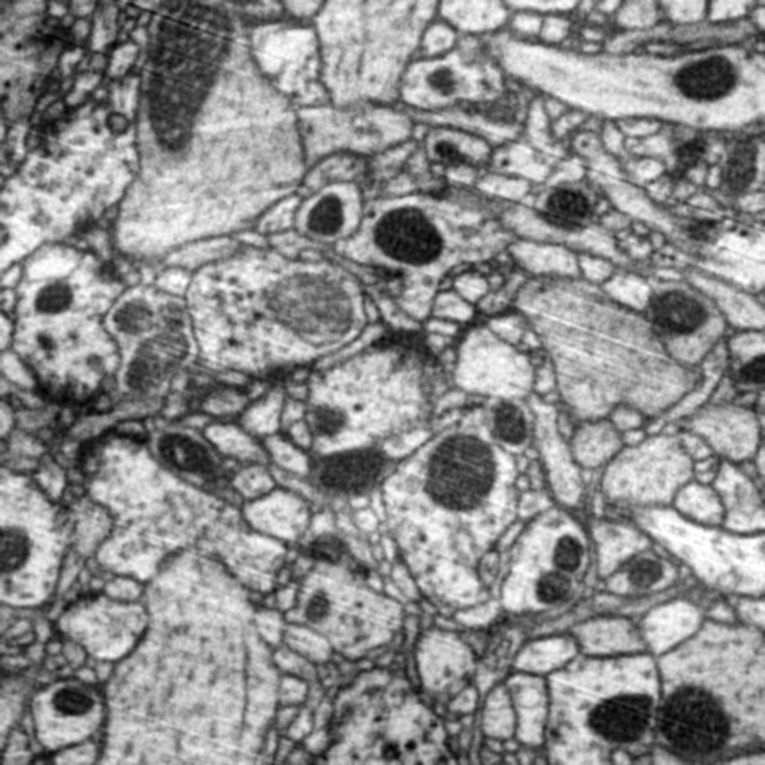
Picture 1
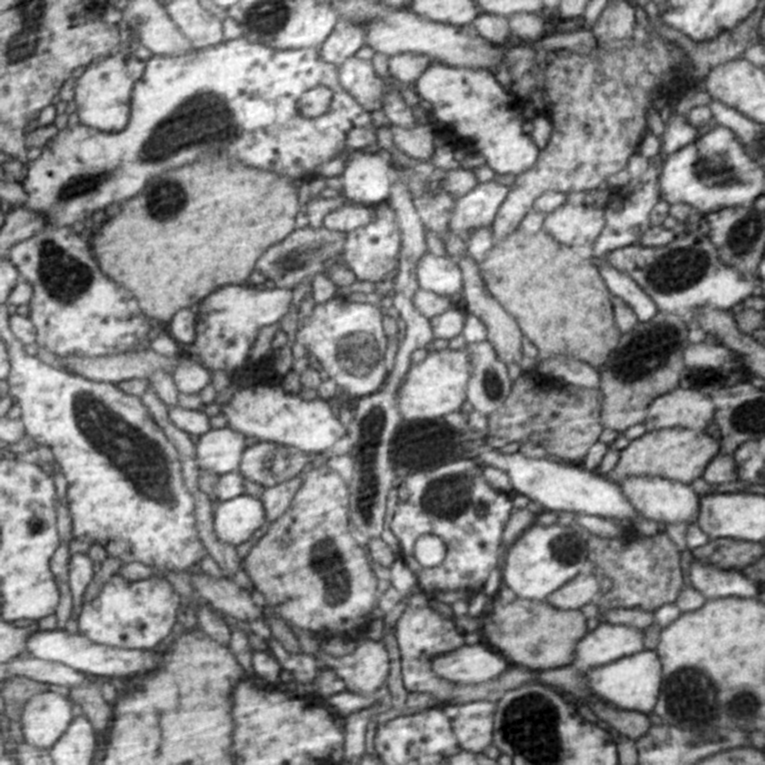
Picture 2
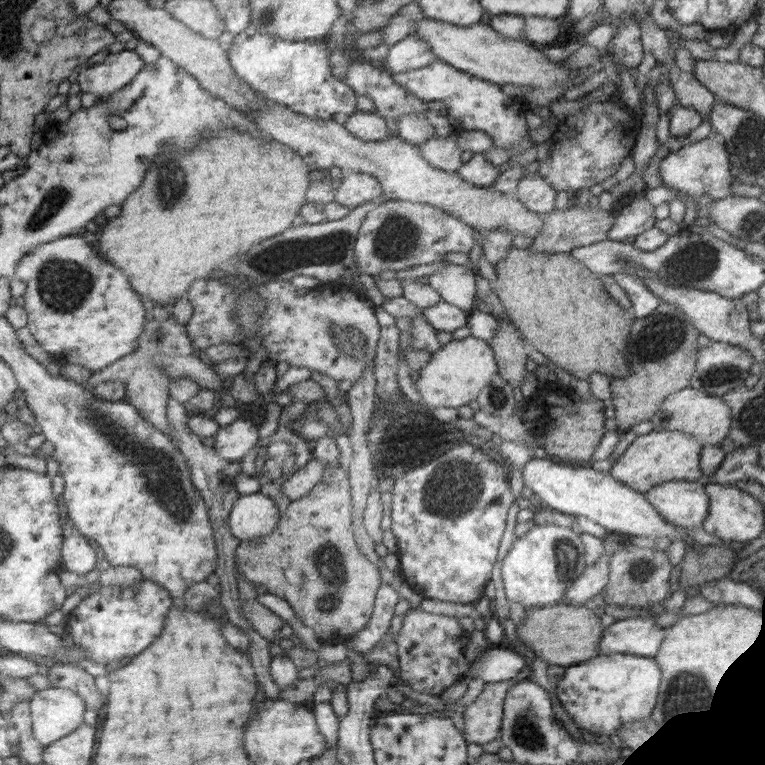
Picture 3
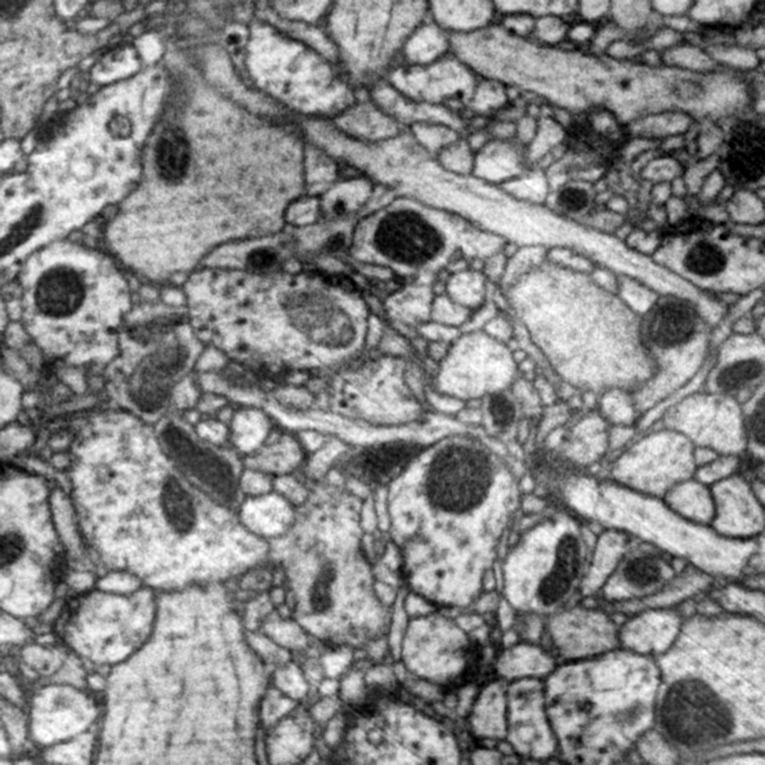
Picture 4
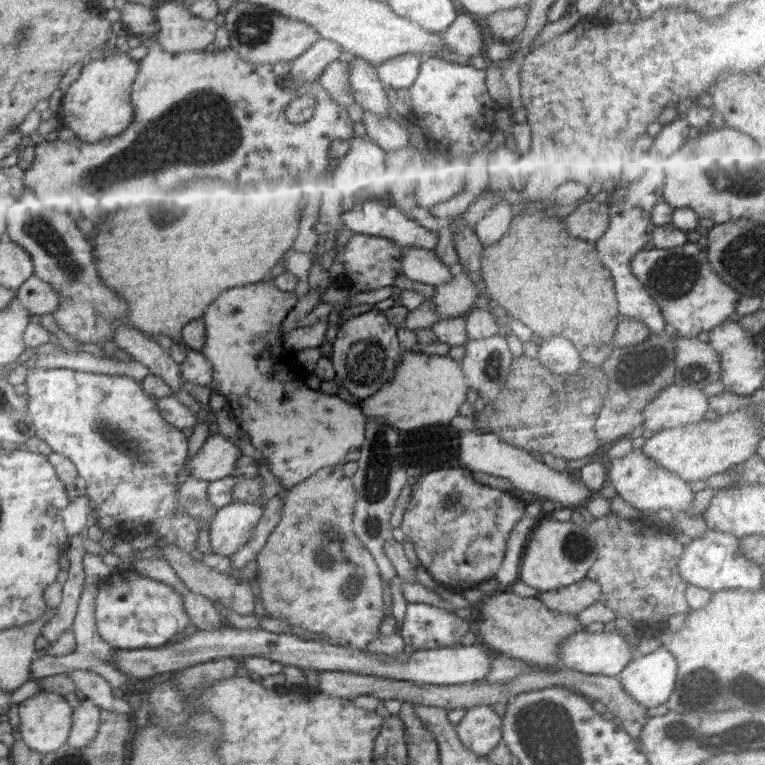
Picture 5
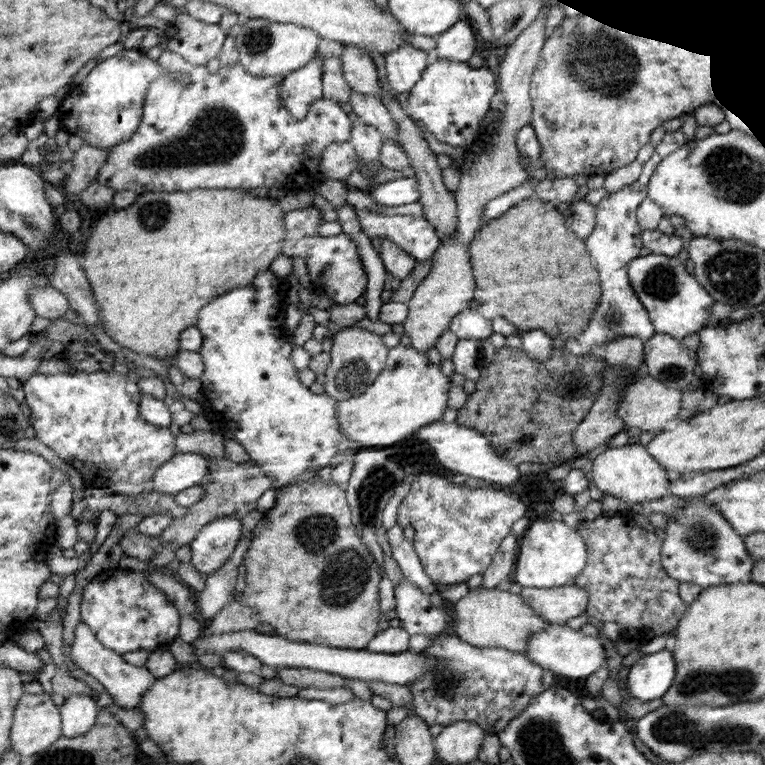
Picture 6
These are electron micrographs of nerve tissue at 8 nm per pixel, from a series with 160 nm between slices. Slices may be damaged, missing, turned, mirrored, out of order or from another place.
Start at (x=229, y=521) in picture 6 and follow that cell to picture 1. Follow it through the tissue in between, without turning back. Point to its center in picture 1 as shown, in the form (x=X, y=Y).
(x=287, y=515)

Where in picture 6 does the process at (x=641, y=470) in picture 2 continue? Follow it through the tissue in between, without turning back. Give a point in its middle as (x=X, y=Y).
(x=735, y=432)

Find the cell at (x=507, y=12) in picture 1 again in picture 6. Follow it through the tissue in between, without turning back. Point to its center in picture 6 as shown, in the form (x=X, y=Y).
(x=424, y=8)

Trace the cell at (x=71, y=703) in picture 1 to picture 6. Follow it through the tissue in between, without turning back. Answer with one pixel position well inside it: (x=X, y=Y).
(x=37, y=725)

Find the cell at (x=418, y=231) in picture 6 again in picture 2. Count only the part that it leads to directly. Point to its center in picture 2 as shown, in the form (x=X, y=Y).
(x=348, y=218)

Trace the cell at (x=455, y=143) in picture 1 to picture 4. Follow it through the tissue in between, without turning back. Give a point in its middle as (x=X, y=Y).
(x=436, y=138)

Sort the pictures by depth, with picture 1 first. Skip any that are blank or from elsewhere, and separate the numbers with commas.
1, 4, 3, 2, 5, 6

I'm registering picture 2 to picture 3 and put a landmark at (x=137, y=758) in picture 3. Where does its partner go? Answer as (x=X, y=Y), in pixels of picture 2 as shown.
(x=137, y=758)

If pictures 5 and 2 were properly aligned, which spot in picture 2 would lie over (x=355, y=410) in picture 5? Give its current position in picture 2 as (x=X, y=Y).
(x=346, y=410)

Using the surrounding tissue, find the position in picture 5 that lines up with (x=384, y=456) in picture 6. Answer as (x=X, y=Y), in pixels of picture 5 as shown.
(x=393, y=456)

